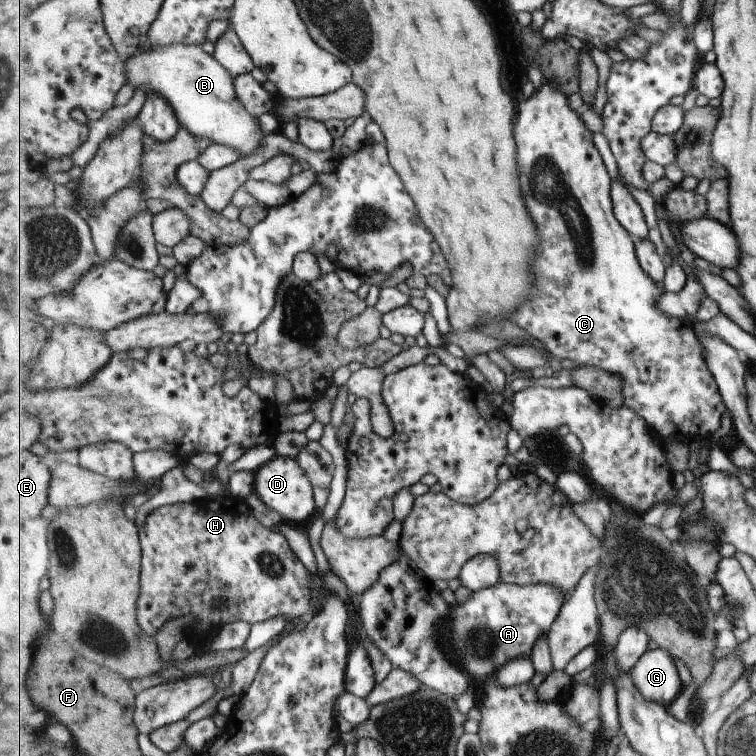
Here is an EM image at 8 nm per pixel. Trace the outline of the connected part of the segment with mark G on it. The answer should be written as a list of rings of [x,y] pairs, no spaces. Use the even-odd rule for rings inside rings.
[[[665,648],[650,649],[630,671],[637,690],[645,699],[669,705],[679,696],[684,684],[671,657]]]

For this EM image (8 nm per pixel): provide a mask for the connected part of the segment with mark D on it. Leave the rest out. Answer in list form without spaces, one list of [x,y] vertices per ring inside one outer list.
[[[276,457],[255,472],[254,493],[268,507],[292,524],[312,521],[318,514],[312,480],[293,458]]]

